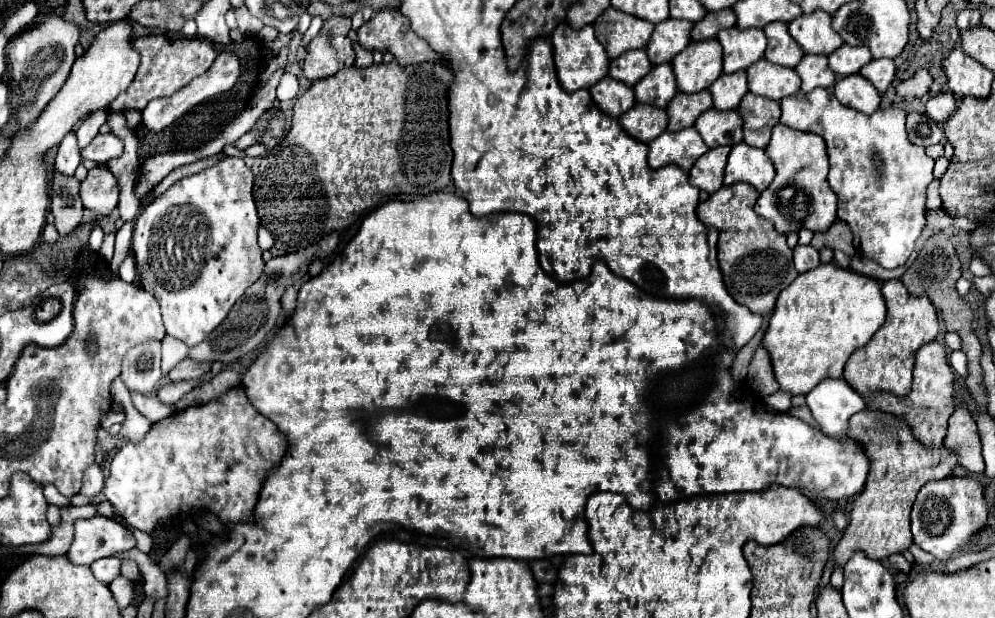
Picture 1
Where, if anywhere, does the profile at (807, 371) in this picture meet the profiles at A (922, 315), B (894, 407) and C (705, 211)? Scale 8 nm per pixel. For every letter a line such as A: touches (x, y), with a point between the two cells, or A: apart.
A: touches (873, 334)
B: apart
C: touches (778, 296)

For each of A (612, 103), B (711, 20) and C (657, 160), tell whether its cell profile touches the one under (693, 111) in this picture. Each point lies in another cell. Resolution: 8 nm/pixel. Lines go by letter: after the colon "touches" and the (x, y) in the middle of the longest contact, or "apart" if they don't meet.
A: apart
B: apart
C: touches (680, 129)

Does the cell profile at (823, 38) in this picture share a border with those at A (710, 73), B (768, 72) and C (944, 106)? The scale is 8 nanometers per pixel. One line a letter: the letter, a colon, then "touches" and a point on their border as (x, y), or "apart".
A: apart
B: apart
C: apart

